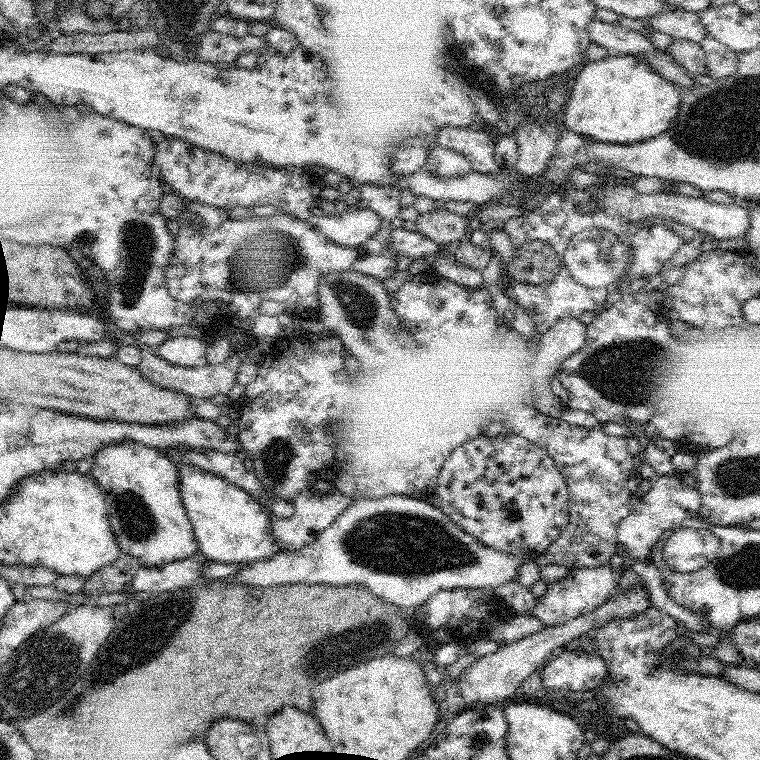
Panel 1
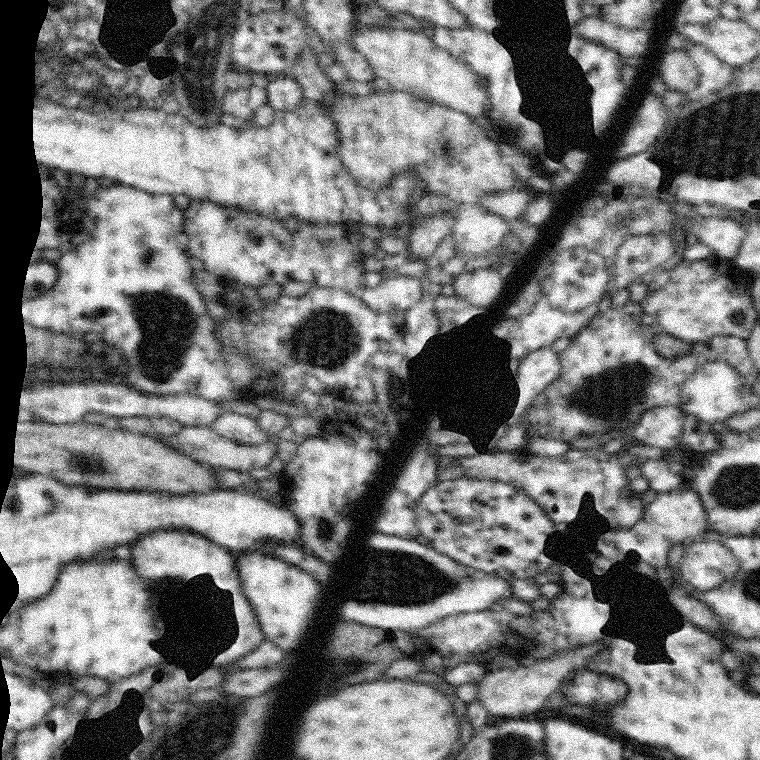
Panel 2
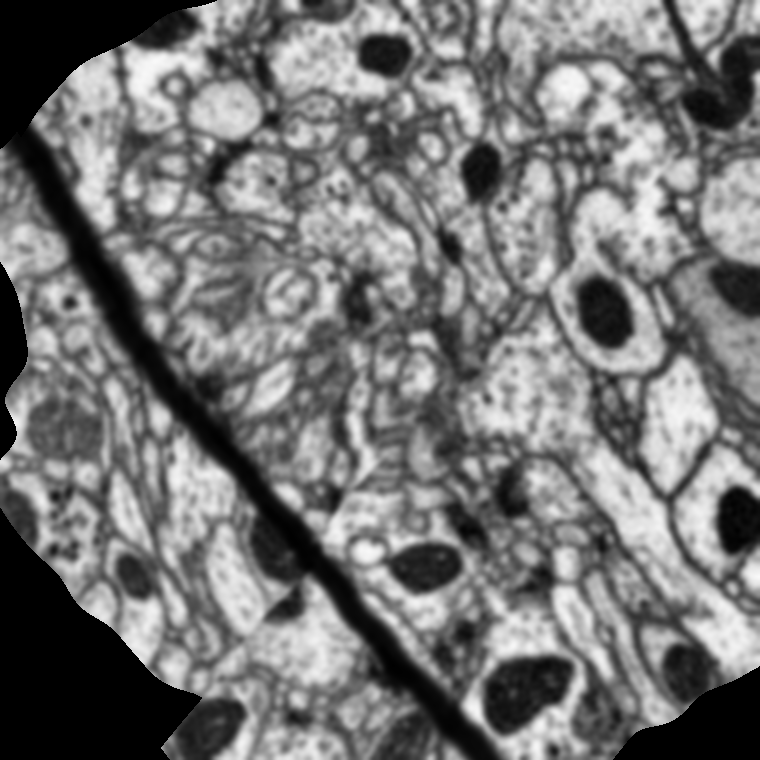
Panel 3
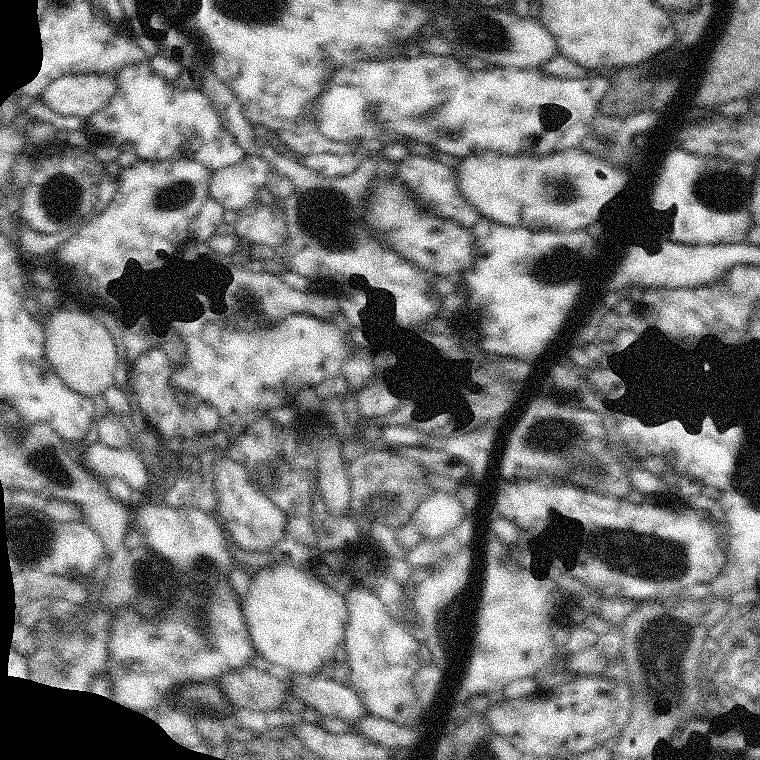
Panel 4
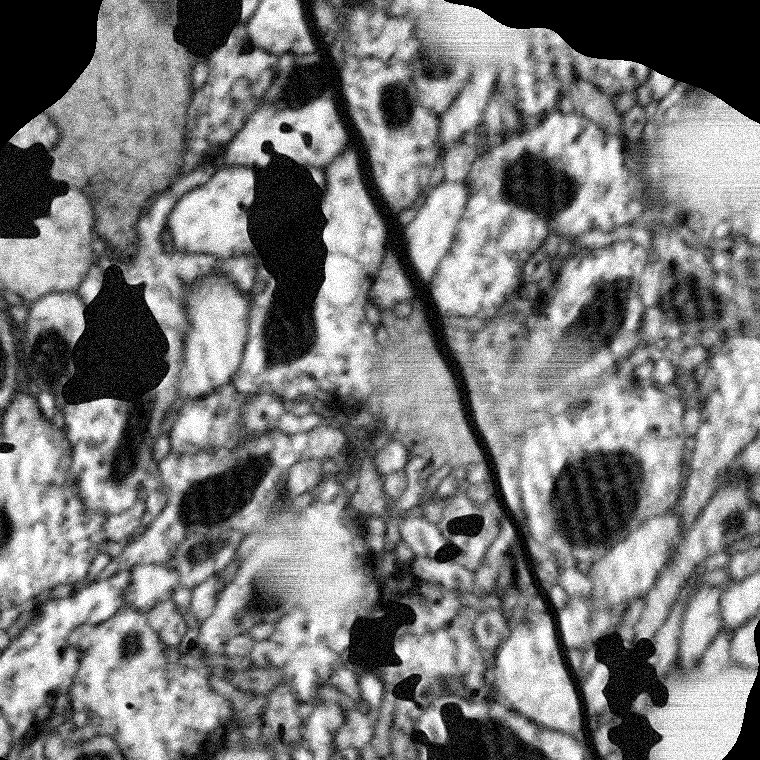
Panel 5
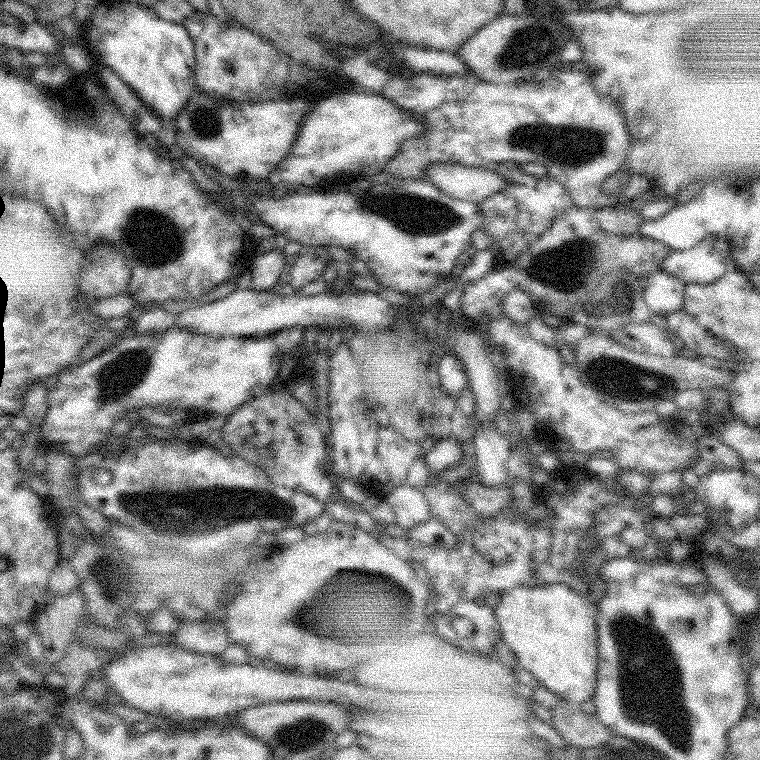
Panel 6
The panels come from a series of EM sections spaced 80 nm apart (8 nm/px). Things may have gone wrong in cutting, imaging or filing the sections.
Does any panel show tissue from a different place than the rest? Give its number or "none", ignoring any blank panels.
none

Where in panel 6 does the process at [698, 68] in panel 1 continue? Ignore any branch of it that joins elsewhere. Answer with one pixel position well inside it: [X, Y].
[579, 728]

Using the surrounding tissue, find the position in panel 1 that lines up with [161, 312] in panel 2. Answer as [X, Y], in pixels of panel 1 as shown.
[136, 236]

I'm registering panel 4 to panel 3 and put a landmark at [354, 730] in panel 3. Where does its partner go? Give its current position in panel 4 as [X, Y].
[596, 668]

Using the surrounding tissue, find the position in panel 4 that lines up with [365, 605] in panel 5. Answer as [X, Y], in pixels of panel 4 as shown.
[253, 415]

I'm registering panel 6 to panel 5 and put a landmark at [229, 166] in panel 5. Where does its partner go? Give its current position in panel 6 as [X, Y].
[296, 113]

